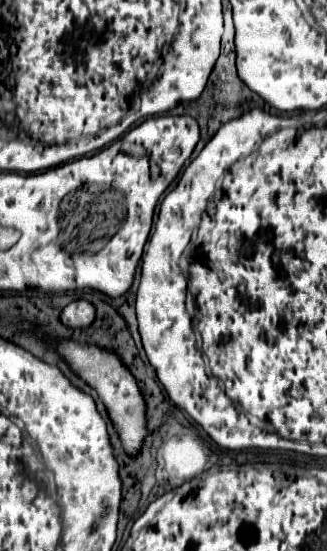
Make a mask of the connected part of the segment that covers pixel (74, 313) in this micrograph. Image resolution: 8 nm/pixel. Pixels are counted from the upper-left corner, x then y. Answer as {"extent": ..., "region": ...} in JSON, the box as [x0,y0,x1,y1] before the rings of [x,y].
{"extent":[61,301,95,329],"region":[[[73,301],[61,311],[61,323],[69,329],[89,327],[95,319],[95,309],[87,301]]]}

